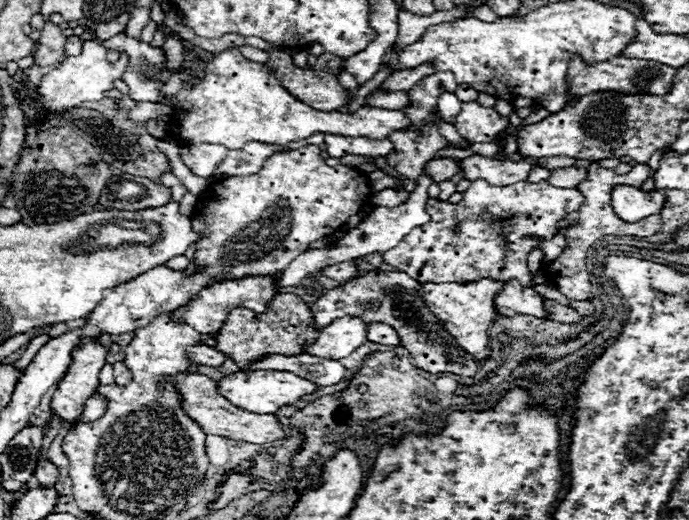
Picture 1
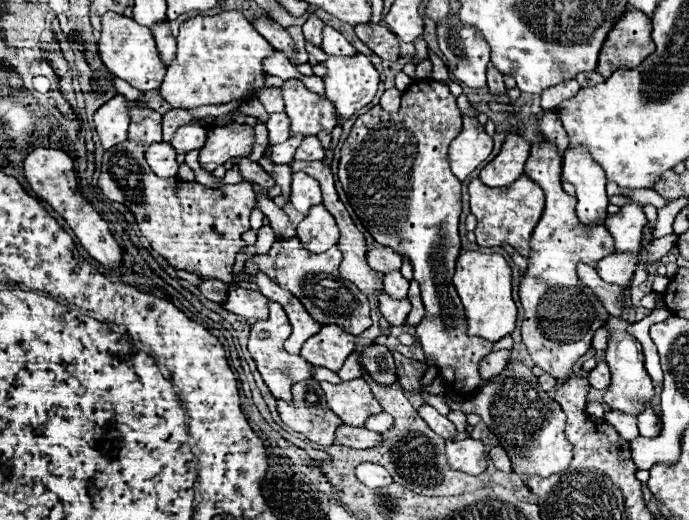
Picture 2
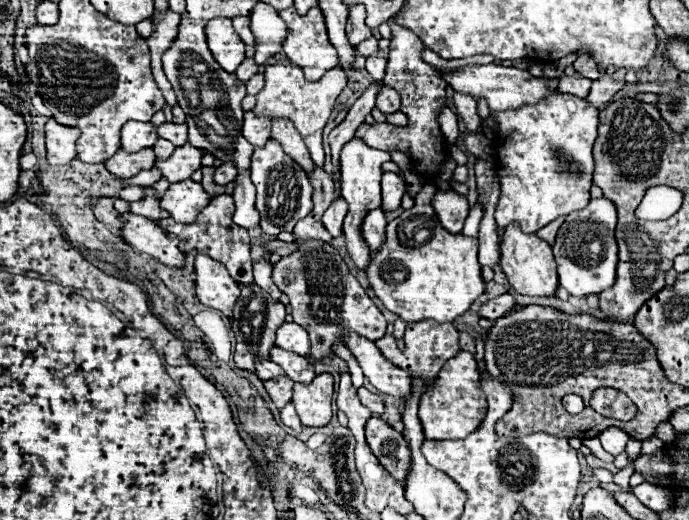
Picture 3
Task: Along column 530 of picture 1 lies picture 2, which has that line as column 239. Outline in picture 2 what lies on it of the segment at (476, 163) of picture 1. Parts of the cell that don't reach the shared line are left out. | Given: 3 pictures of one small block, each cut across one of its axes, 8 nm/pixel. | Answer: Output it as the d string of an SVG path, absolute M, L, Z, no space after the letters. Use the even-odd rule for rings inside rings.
M246 158L246 160L240 160L238 162L238 168L240 168L240 172L242 172L242 176L246 180L250 180L254 184L260 184L264 188L272 188L274 186L274 180L260 168L258 162L252 162L252 160Z

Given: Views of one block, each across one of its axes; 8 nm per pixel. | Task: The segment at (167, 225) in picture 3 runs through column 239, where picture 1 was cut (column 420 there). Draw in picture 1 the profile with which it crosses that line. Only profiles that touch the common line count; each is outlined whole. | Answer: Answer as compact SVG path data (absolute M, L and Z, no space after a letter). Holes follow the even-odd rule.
M472 182L458 204L428 198L424 210L430 222L414 228L398 248L384 252L382 260L418 282L516 278L522 286L530 286L534 276L526 266L528 254L538 248L540 240L550 240L558 232L558 222L578 212L582 204L584 196L576 188L554 188L548 182L508 186Z

